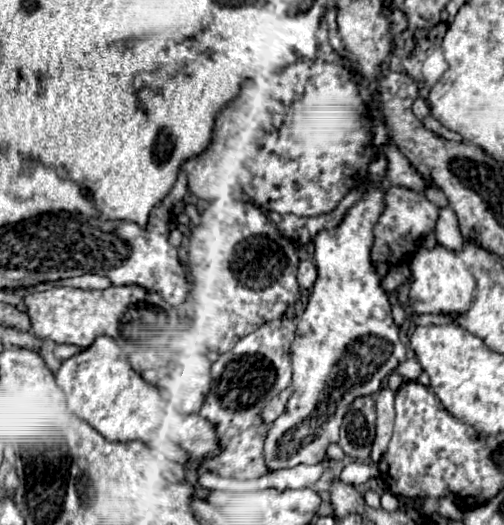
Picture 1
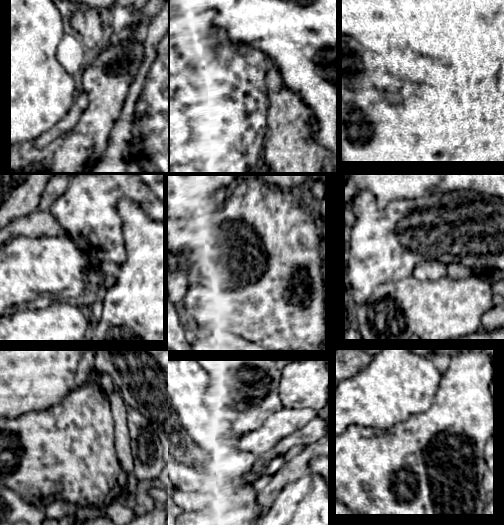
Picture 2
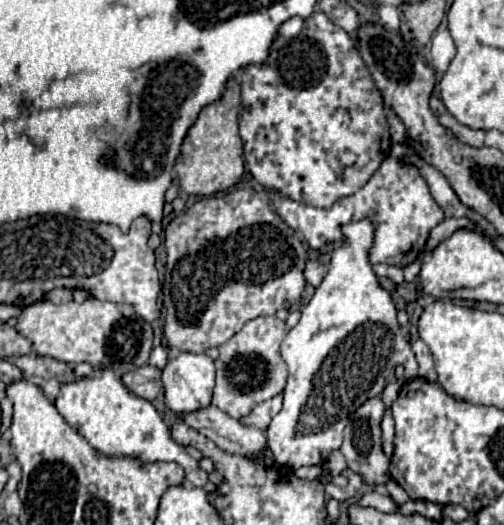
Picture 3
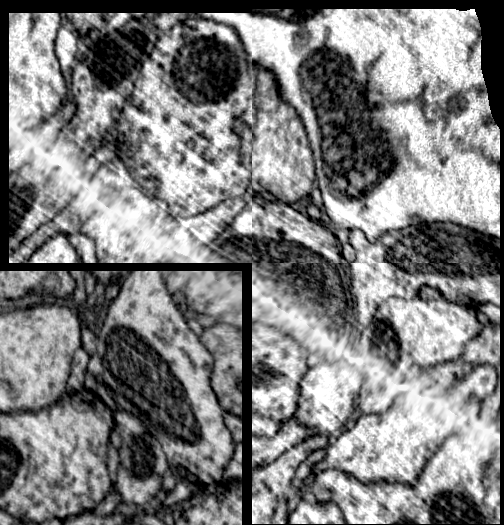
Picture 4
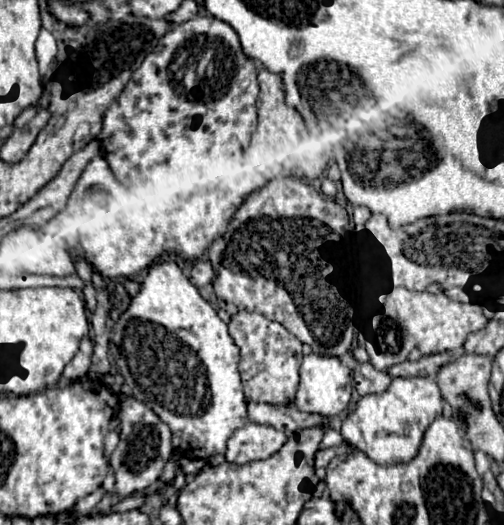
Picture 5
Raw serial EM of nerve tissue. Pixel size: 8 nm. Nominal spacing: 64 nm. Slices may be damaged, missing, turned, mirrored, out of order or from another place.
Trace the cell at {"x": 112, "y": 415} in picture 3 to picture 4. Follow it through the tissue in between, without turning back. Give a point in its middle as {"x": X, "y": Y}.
{"x": 390, "y": 449}

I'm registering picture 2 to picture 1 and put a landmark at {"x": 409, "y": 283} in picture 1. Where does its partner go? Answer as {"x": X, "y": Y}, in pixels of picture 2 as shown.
{"x": 86, "y": 272}

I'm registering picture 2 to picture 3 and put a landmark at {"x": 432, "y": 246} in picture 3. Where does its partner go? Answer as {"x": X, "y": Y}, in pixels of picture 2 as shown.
{"x": 65, "y": 244}

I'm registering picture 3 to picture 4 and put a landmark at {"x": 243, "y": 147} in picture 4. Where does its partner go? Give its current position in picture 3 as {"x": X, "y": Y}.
{"x": 263, "y": 136}

